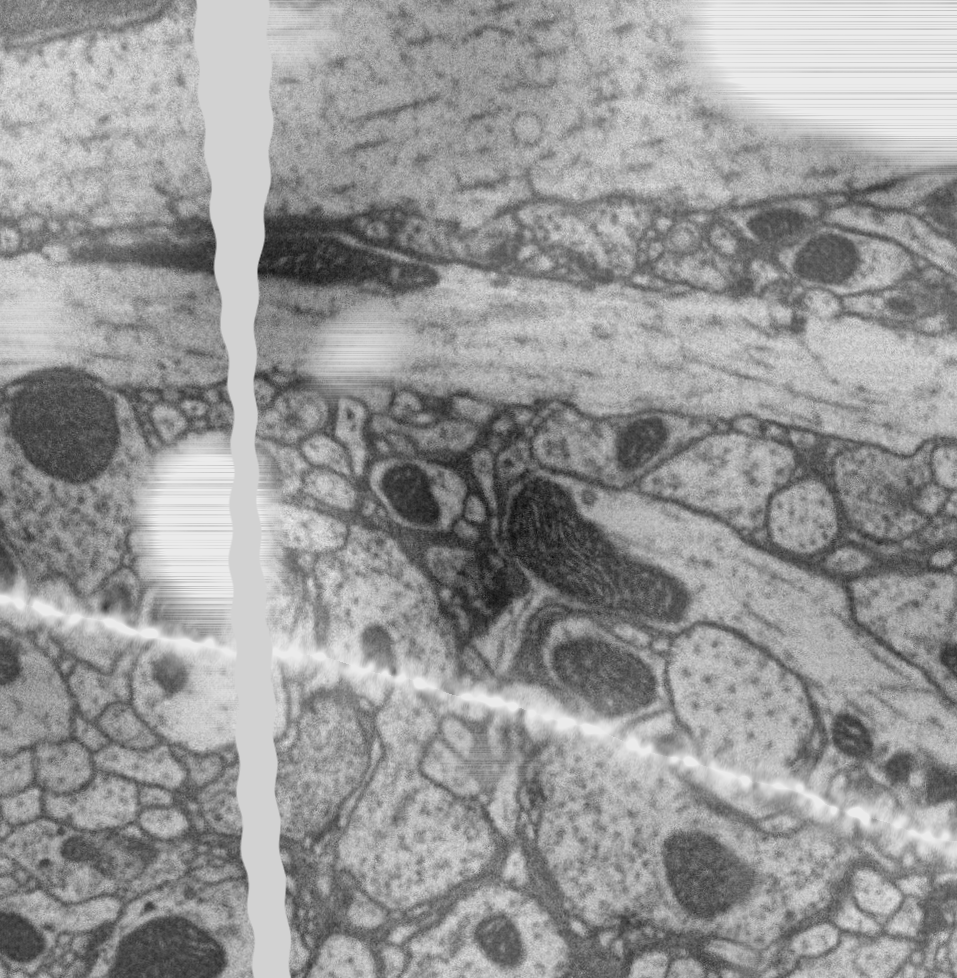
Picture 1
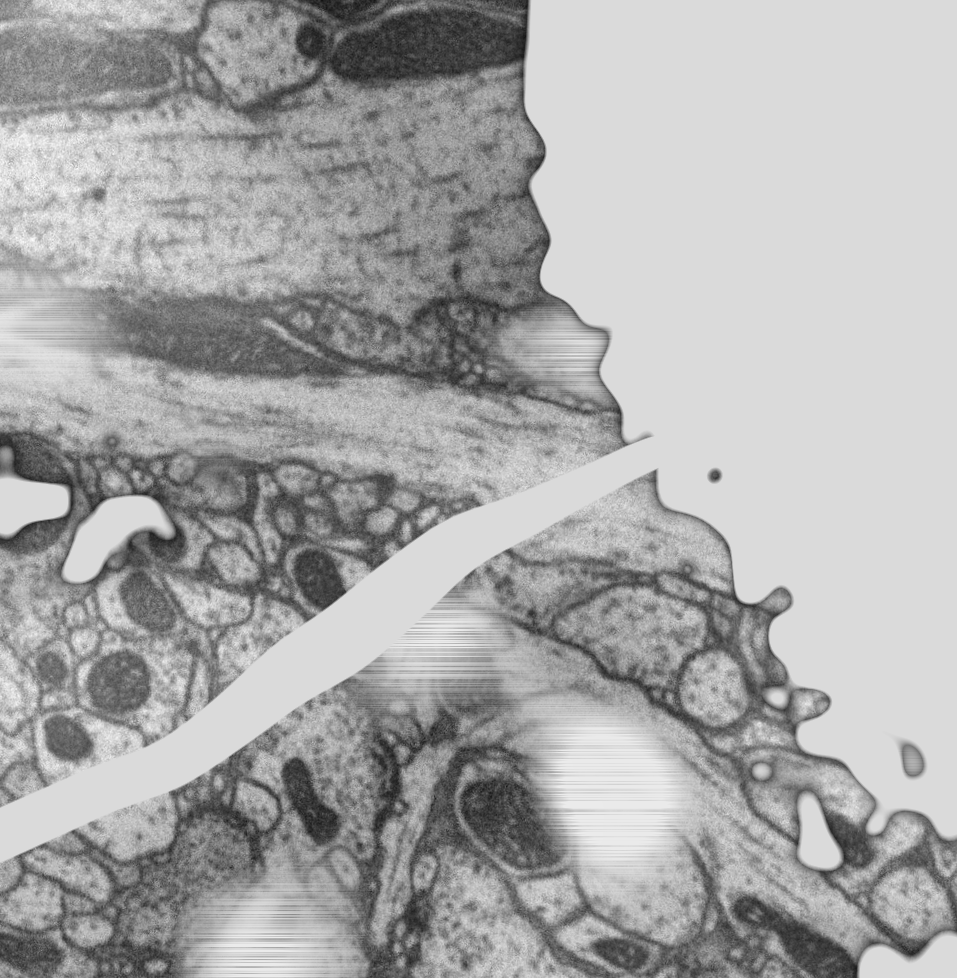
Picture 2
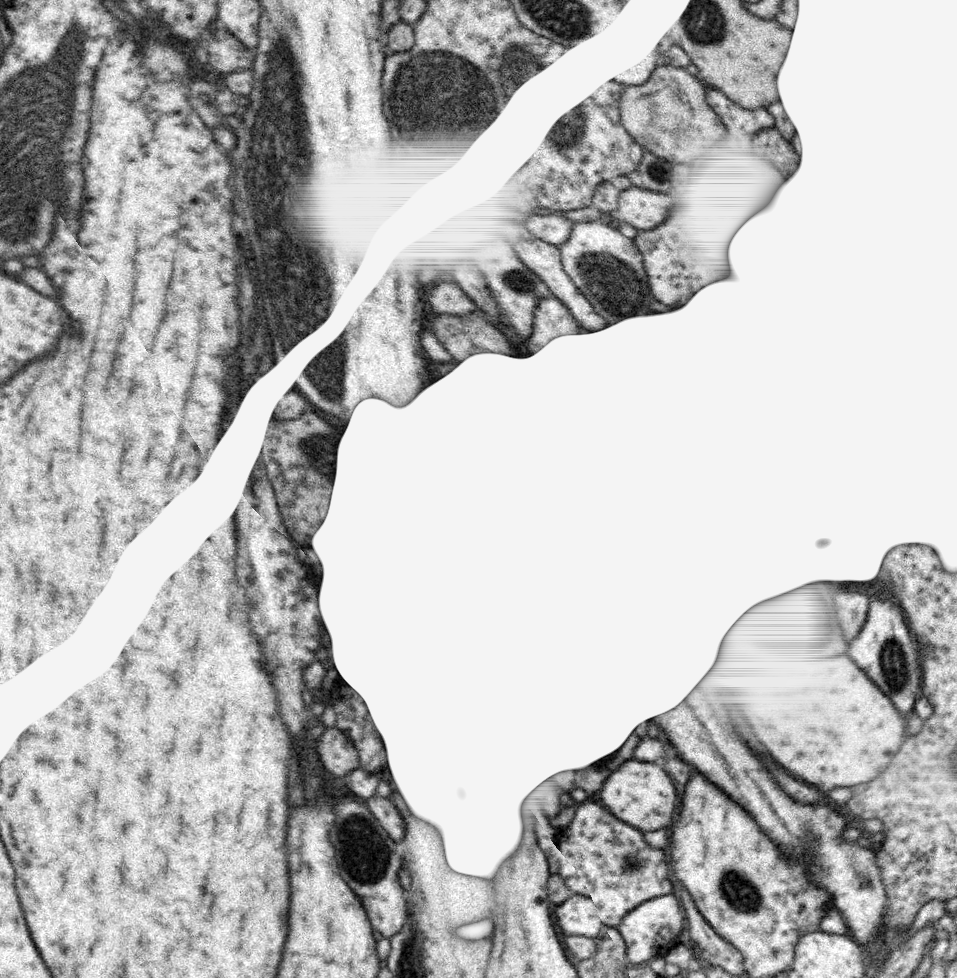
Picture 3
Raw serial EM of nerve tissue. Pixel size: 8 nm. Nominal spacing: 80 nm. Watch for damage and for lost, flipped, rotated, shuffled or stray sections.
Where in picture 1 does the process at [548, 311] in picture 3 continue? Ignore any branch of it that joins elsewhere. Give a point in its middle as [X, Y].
[326, 486]

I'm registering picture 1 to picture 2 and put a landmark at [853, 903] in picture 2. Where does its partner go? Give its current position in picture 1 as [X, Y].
[956, 711]

